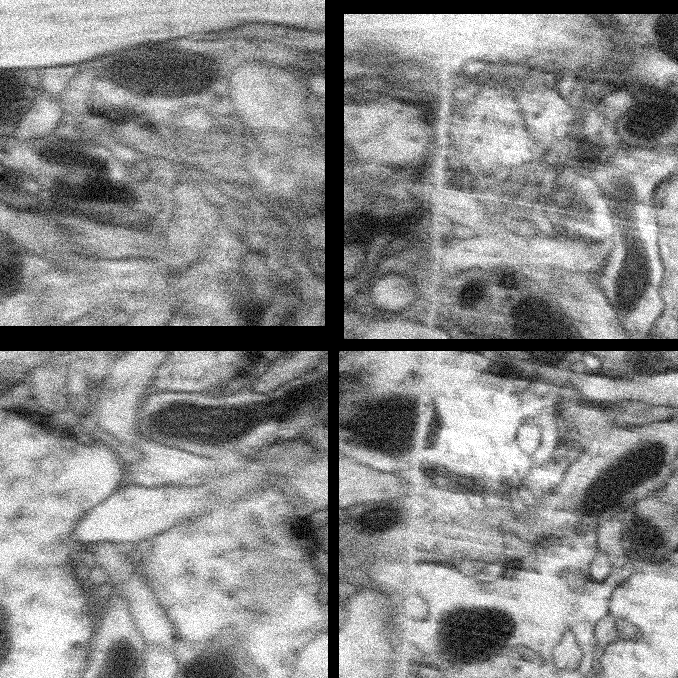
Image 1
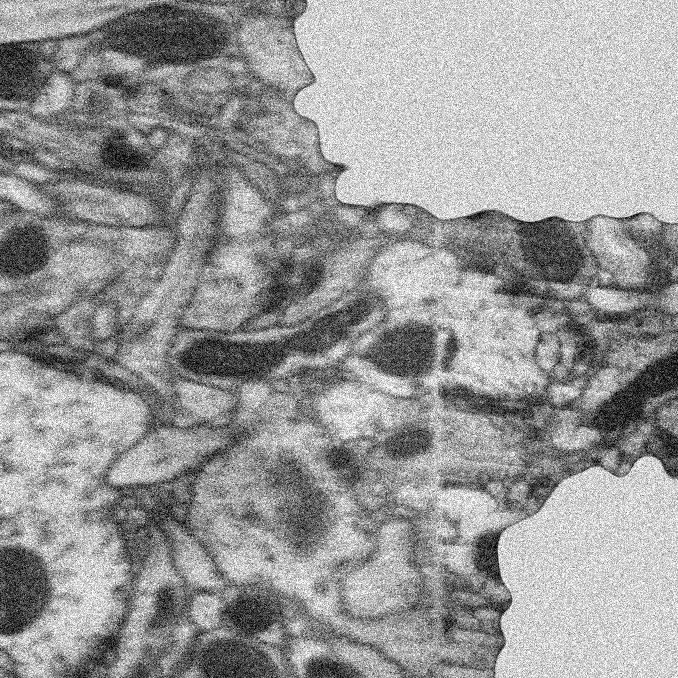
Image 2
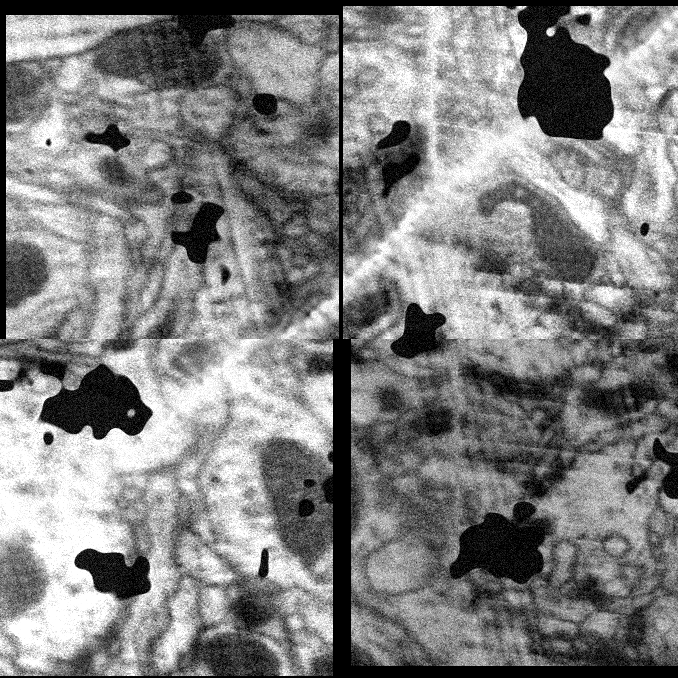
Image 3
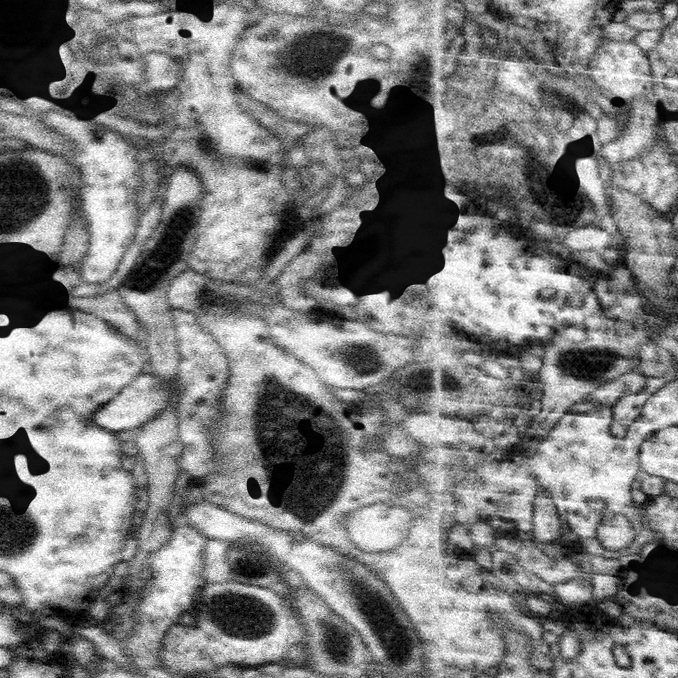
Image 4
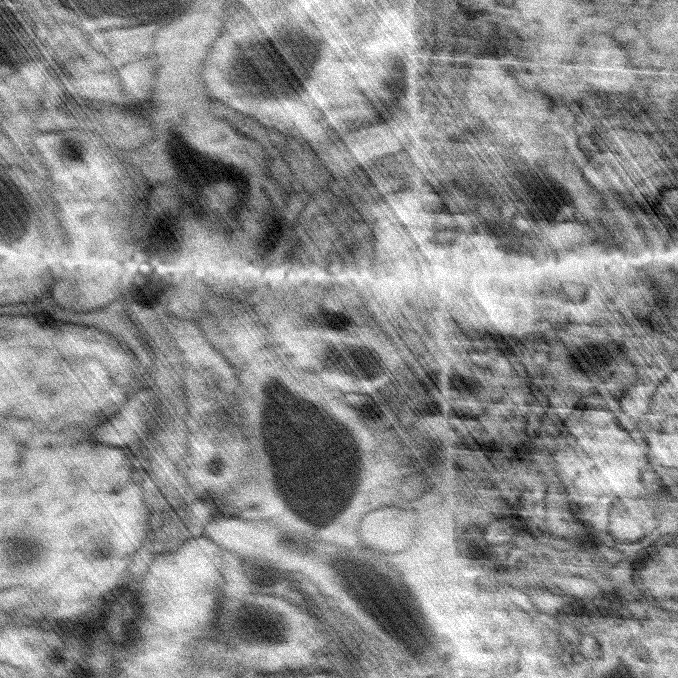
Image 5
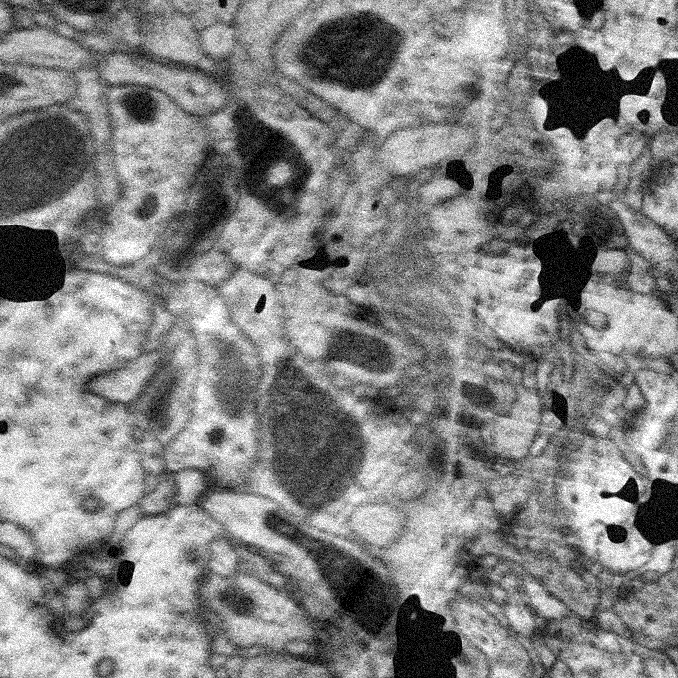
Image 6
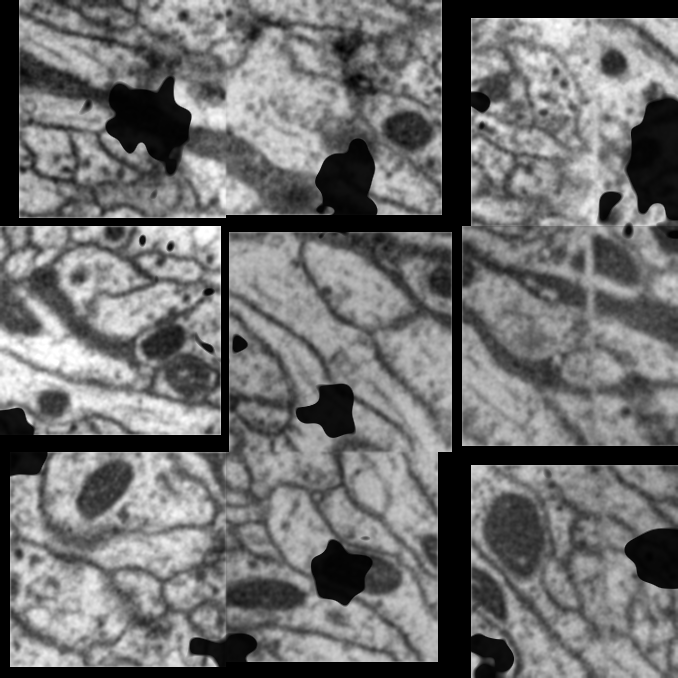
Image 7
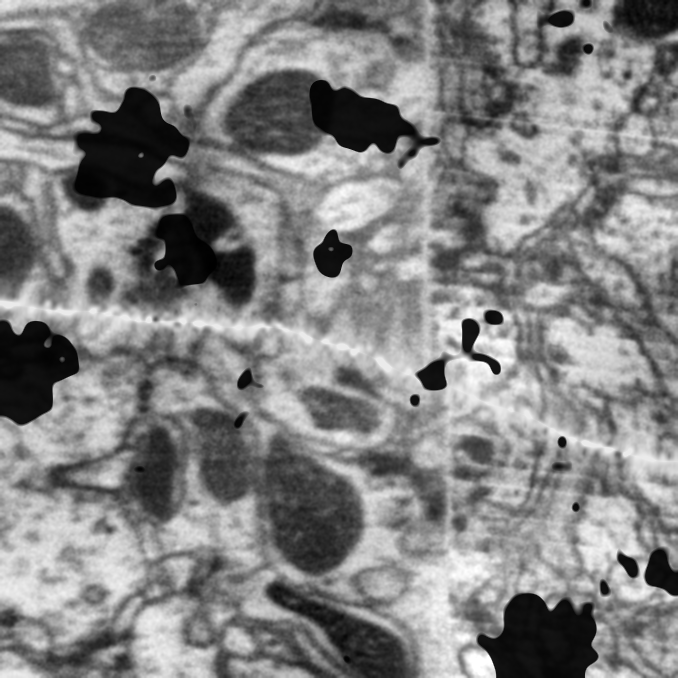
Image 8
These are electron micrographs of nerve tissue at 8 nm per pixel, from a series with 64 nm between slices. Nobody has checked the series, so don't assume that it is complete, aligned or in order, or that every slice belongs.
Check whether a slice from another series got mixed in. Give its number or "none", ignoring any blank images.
7

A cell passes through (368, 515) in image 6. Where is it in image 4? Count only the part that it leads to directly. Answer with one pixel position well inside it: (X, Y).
(373, 528)

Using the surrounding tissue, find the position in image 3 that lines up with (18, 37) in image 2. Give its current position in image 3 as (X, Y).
(15, 58)

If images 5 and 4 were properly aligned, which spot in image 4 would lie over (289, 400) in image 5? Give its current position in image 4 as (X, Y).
(282, 393)

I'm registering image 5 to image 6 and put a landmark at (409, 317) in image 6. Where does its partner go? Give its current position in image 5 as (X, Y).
(387, 318)

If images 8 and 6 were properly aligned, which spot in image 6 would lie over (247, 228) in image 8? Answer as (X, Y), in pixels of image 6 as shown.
(299, 161)

